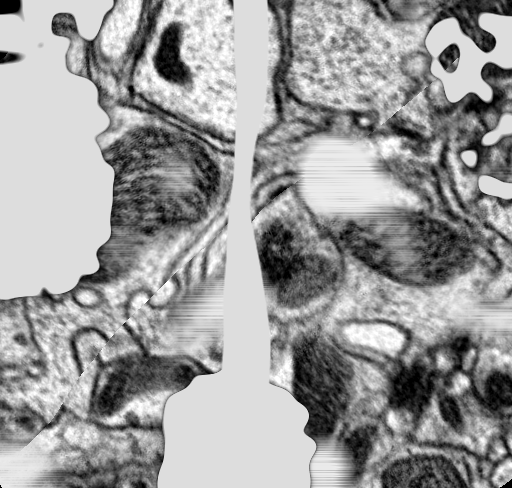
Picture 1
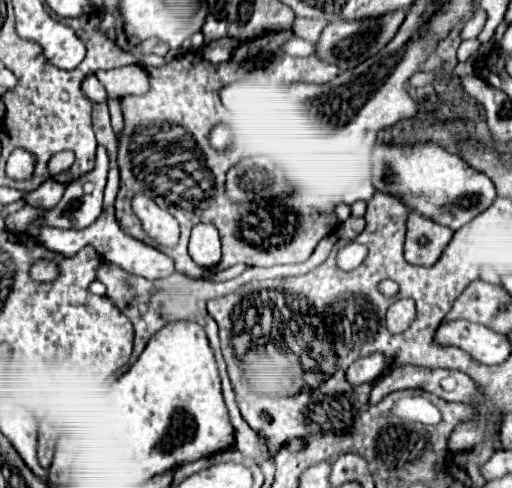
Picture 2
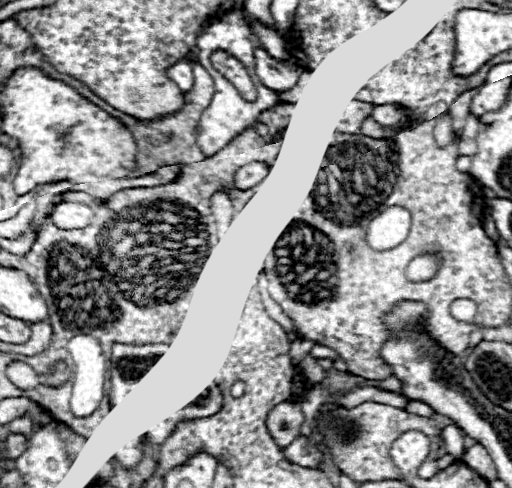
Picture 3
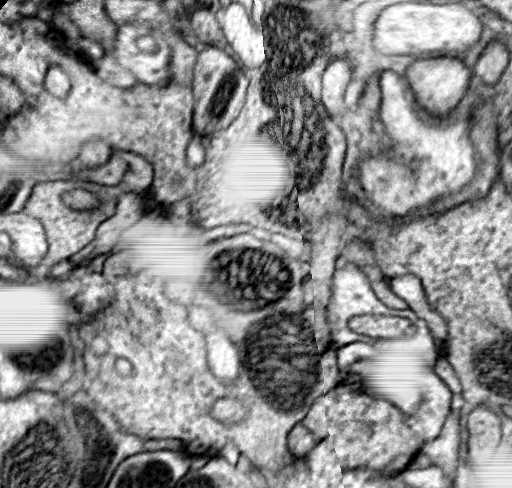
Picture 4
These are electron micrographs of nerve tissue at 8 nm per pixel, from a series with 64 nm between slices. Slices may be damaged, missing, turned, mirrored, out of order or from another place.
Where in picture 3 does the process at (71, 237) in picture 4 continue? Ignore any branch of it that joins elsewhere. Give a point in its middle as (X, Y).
(365, 457)

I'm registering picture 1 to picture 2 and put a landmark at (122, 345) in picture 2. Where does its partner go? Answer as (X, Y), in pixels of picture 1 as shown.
(300, 89)

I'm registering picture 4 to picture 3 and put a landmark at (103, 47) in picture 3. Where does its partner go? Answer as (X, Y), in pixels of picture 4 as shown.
(466, 254)

